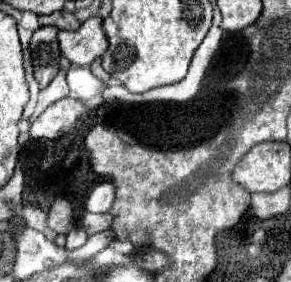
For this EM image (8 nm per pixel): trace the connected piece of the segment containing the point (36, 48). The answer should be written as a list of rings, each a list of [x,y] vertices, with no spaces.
[[[39,27],[31,39],[31,53],[33,53],[33,67],[35,79],[39,81],[41,89],[45,89],[51,79],[59,73],[59,43],[57,43],[57,27]]]

